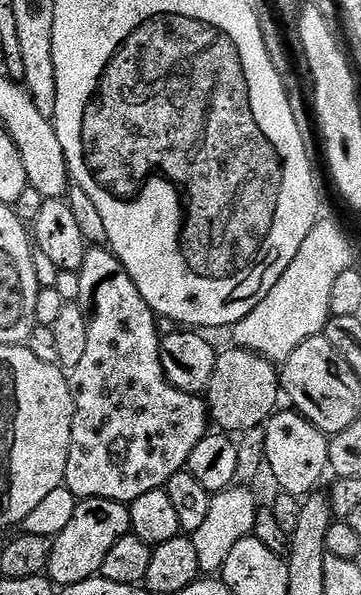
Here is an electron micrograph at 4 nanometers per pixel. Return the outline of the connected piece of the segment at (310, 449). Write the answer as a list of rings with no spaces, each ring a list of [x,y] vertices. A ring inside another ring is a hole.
[[[294,409],[276,410],[265,424],[266,470],[271,470],[280,492],[306,497],[316,490],[315,487],[329,471],[327,462],[328,436],[312,425],[304,415]]]

